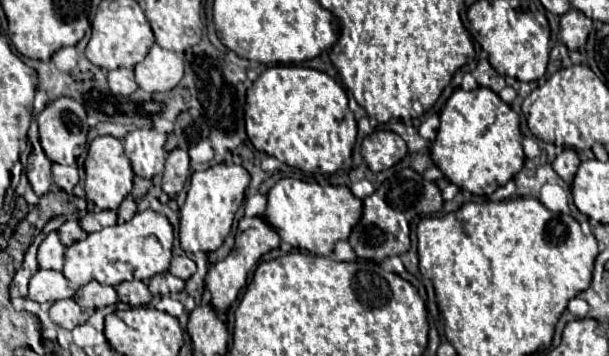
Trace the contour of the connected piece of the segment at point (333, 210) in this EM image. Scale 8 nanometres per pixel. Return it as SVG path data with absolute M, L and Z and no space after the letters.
M281 178L267 194L267 210L265 210L265 220L277 230L279 238L295 248L305 248L311 254L319 256L329 256L339 240L347 240L353 226L359 222L363 210L363 202L351 194L347 186L319 186L319 184L309 184L297 178Z

